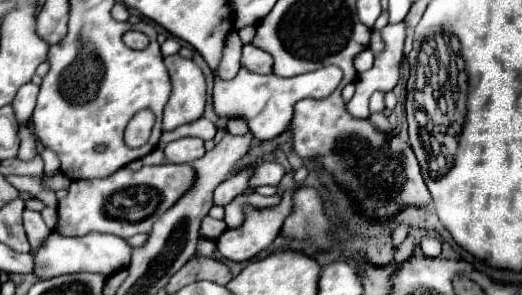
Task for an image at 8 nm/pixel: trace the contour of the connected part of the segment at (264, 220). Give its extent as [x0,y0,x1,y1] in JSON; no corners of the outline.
[216,189,294,261]

